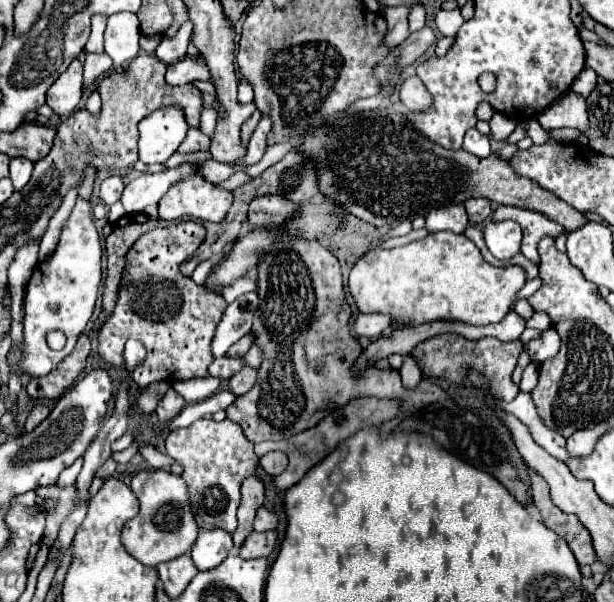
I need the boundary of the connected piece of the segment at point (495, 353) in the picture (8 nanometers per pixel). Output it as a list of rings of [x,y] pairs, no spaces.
[[[439,334],[429,340],[423,340],[413,348],[413,358],[421,370],[423,376],[437,376],[451,380],[455,384],[463,384],[465,370],[467,368],[477,368],[485,374],[485,378],[491,384],[493,396],[501,400],[513,400],[519,392],[519,386],[513,384],[511,374],[517,364],[517,356],[523,352],[523,342],[501,342],[497,338],[481,338],[481,340],[465,340],[463,336],[457,334]]]

